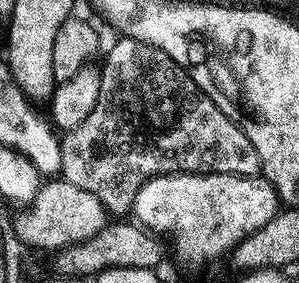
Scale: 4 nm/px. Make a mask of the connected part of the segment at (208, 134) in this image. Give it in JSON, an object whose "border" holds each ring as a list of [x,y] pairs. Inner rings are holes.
{"border":[[[118,38],[106,61],[101,61],[100,98],[92,114],[60,140],[61,179],[100,201],[111,217],[122,218],[134,206],[134,199],[153,176],[205,174],[219,172],[229,176],[258,176],[260,165],[254,147],[238,129],[192,82],[192,78],[164,50],[143,40]]]}

